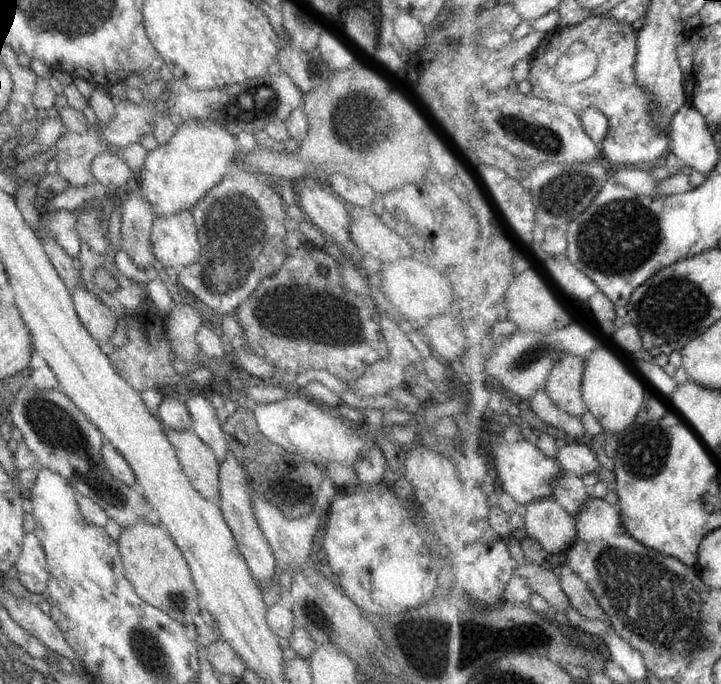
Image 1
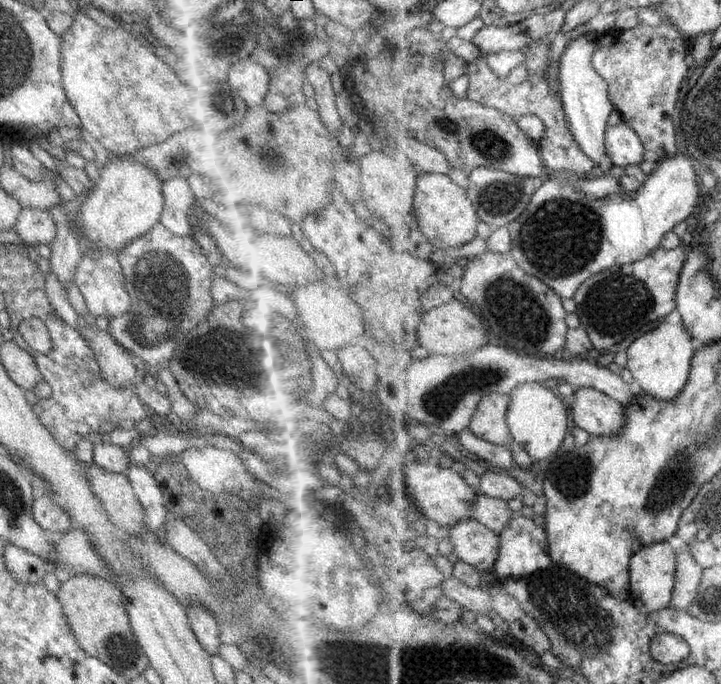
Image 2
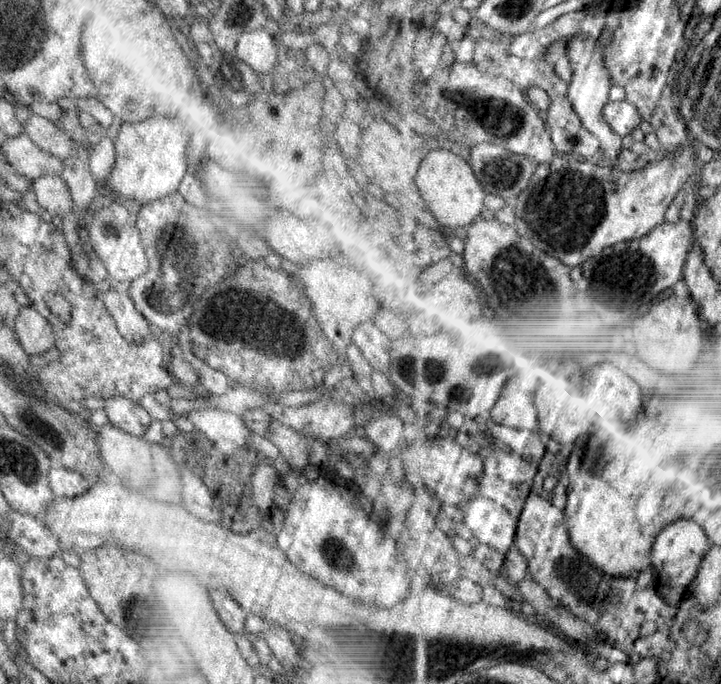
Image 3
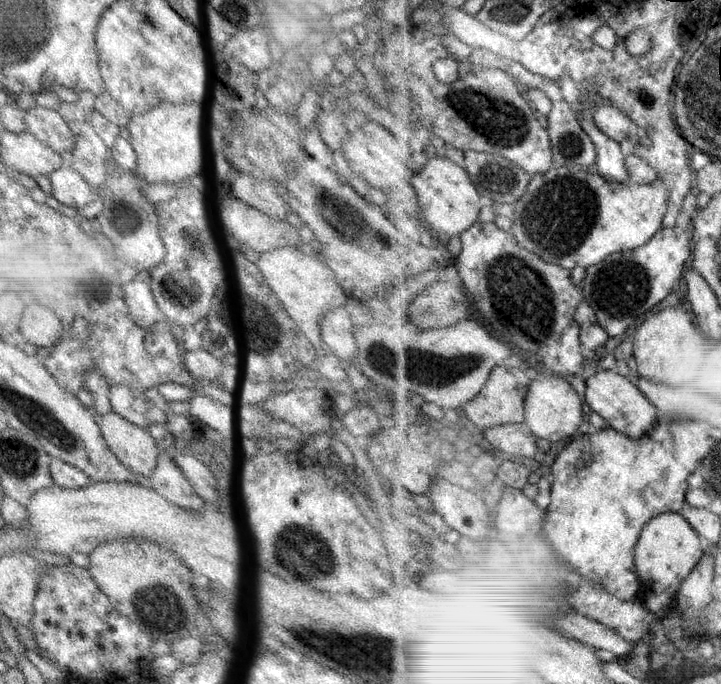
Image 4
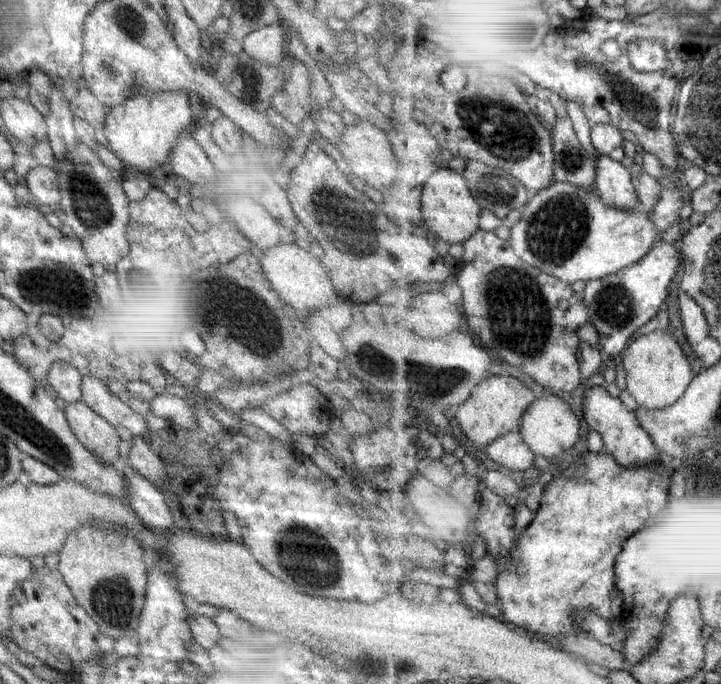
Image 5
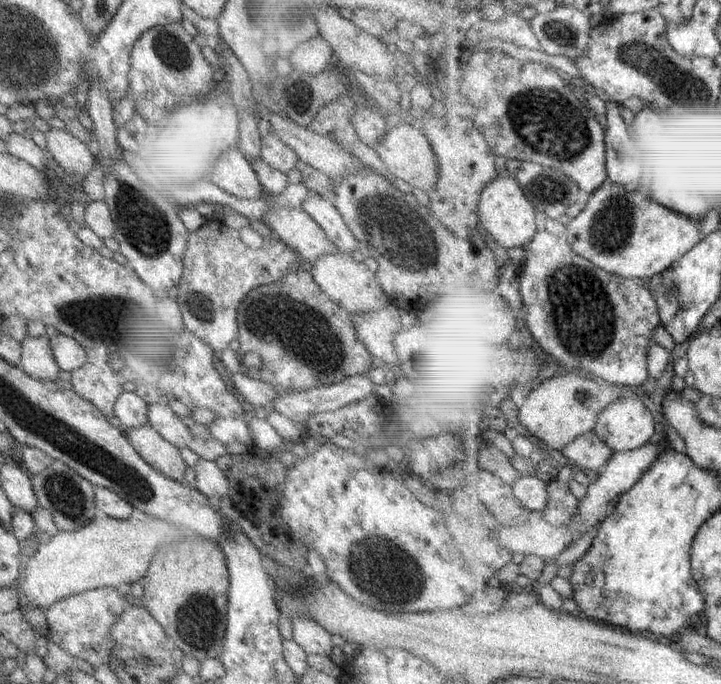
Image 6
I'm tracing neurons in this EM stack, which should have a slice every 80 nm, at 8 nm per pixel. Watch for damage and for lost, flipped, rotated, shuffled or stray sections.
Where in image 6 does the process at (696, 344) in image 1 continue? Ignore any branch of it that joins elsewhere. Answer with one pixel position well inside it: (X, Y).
(720, 358)

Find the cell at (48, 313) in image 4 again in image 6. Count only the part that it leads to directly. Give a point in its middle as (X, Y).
(69, 355)

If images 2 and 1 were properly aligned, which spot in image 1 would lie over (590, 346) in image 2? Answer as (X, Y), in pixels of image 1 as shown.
(643, 350)

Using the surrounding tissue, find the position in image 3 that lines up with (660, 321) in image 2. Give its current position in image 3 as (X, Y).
(668, 292)

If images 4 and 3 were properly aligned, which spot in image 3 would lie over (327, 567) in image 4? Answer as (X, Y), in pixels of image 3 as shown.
(358, 572)

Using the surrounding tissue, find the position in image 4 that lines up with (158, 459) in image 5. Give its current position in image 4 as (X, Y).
(191, 459)

